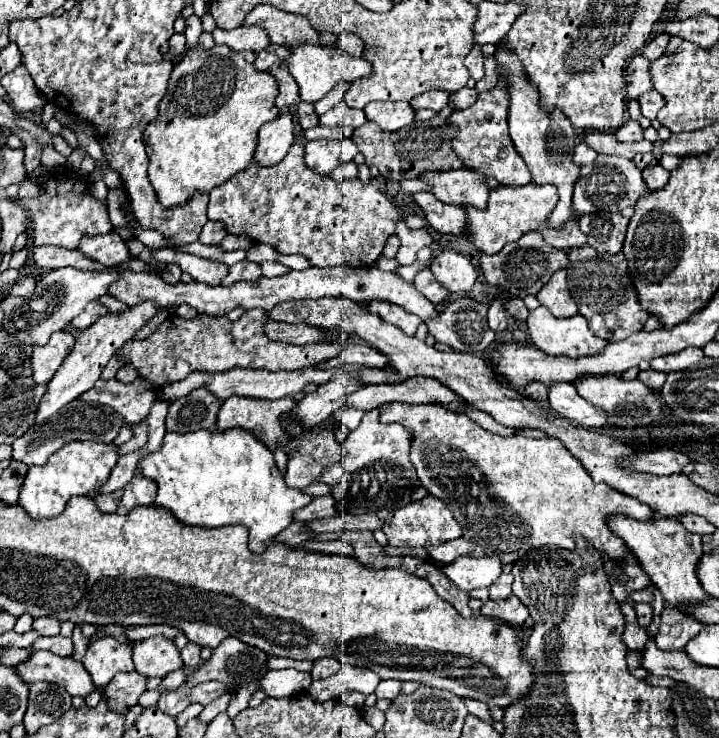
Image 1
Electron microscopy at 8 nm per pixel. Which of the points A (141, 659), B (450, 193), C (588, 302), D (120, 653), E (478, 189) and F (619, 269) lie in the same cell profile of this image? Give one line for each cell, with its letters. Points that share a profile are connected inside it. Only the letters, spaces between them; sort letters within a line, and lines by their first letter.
A
B E
C F
D

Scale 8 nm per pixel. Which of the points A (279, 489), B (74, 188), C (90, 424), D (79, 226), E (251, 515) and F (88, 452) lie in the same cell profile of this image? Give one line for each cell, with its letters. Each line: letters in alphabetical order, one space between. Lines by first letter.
A E
B D
C
F

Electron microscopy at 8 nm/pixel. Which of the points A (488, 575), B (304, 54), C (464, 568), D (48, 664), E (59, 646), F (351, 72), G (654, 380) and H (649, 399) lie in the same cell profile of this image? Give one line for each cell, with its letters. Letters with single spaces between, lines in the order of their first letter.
A C
B F
D
E
G
H

